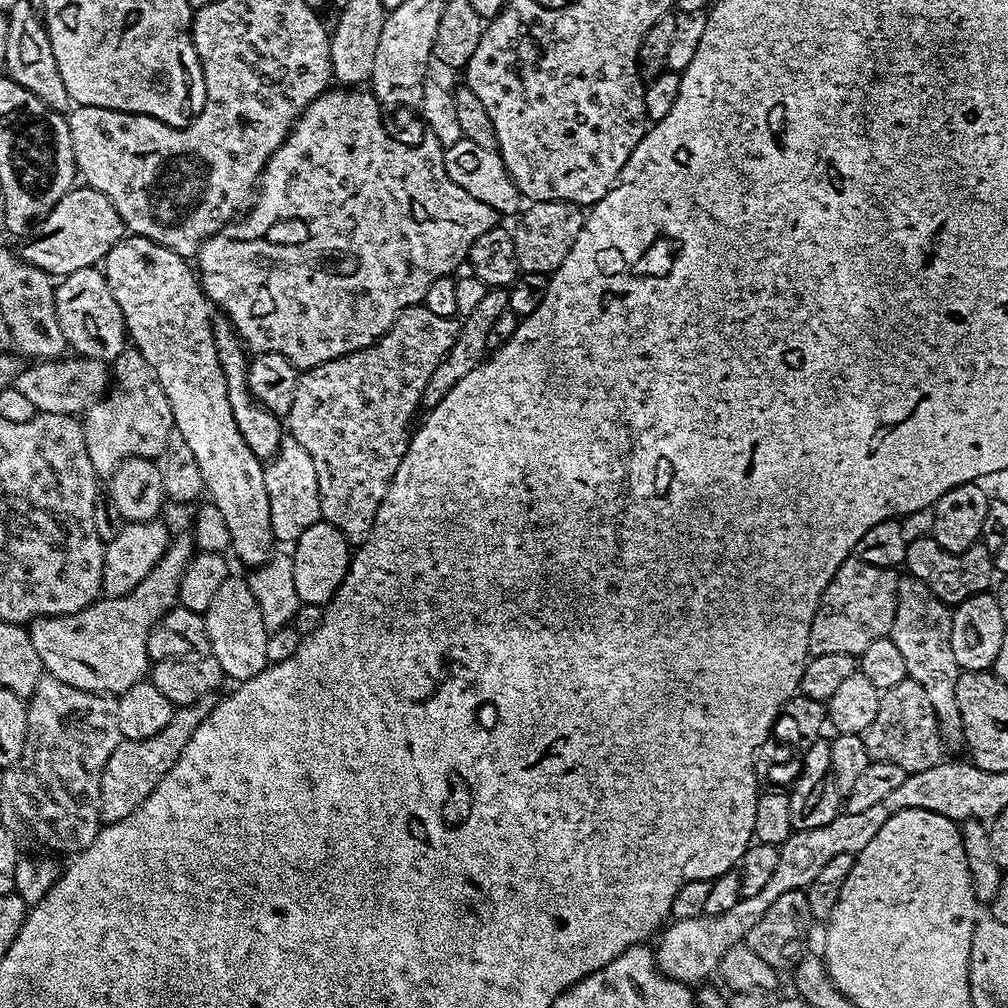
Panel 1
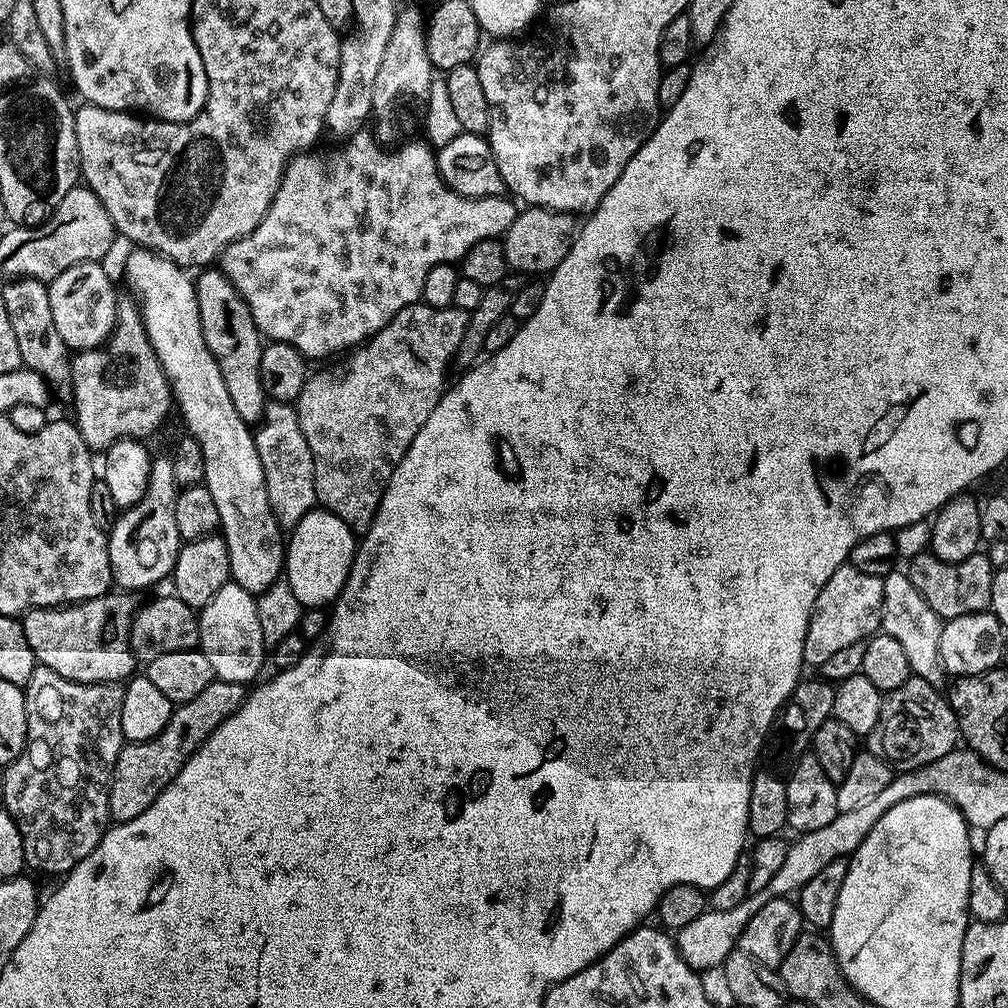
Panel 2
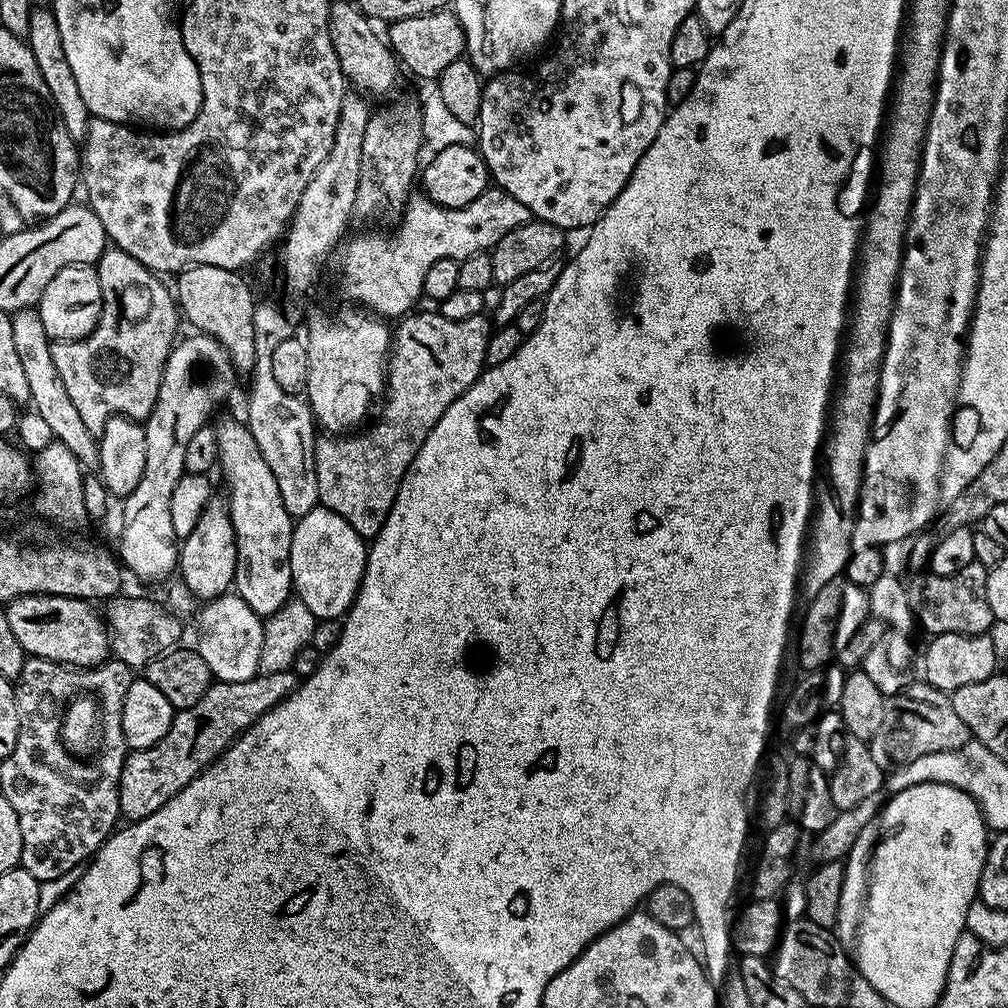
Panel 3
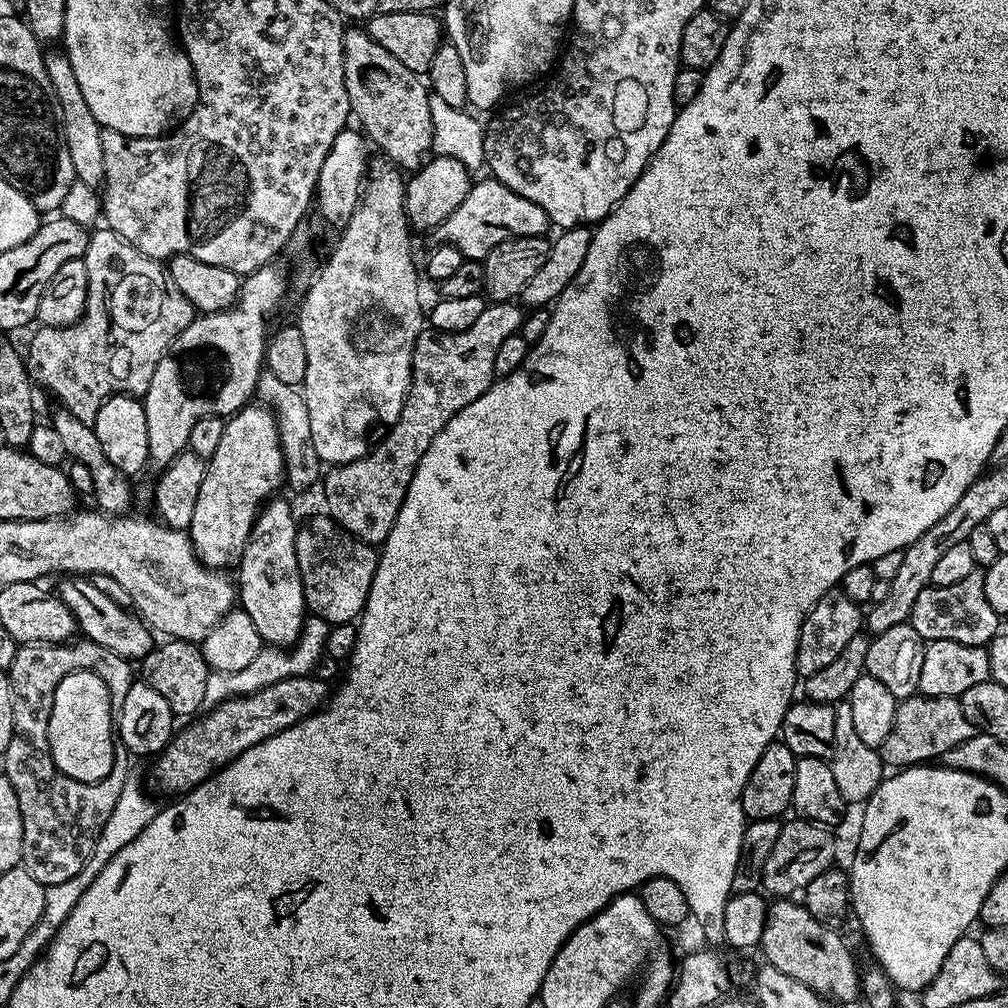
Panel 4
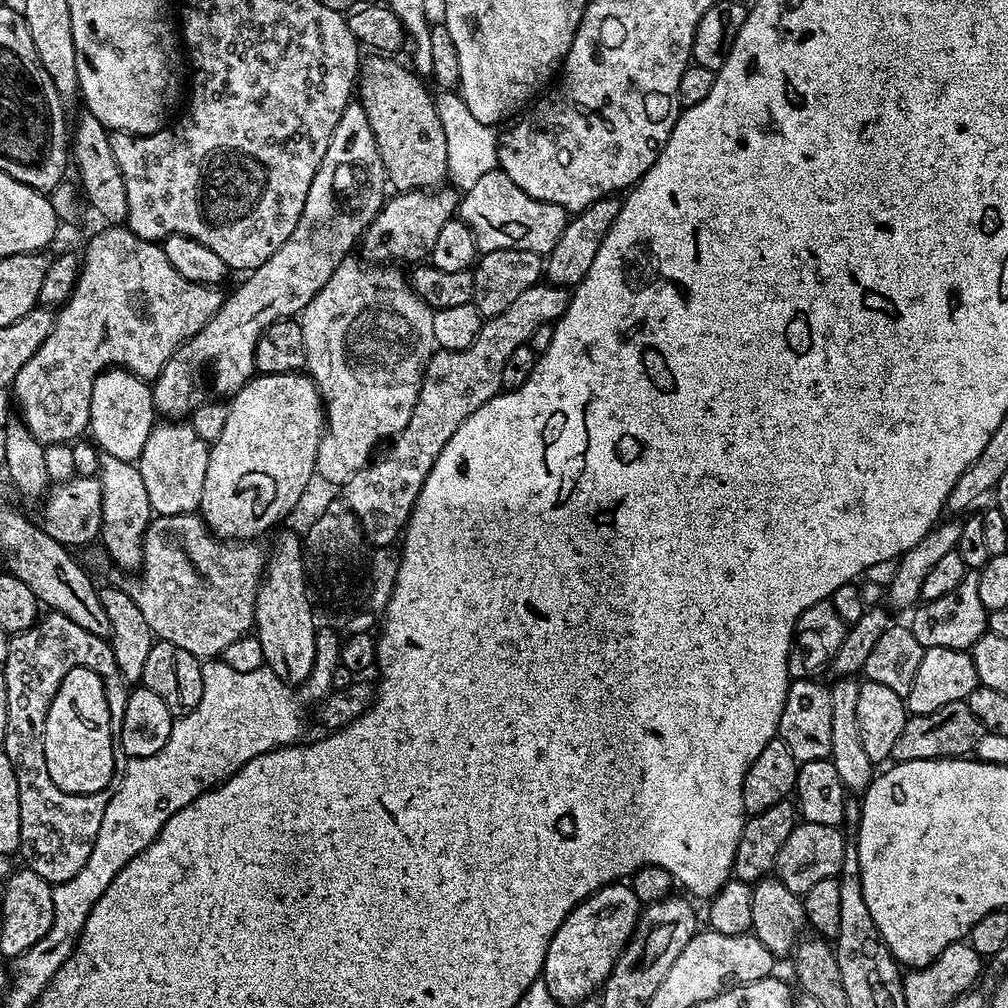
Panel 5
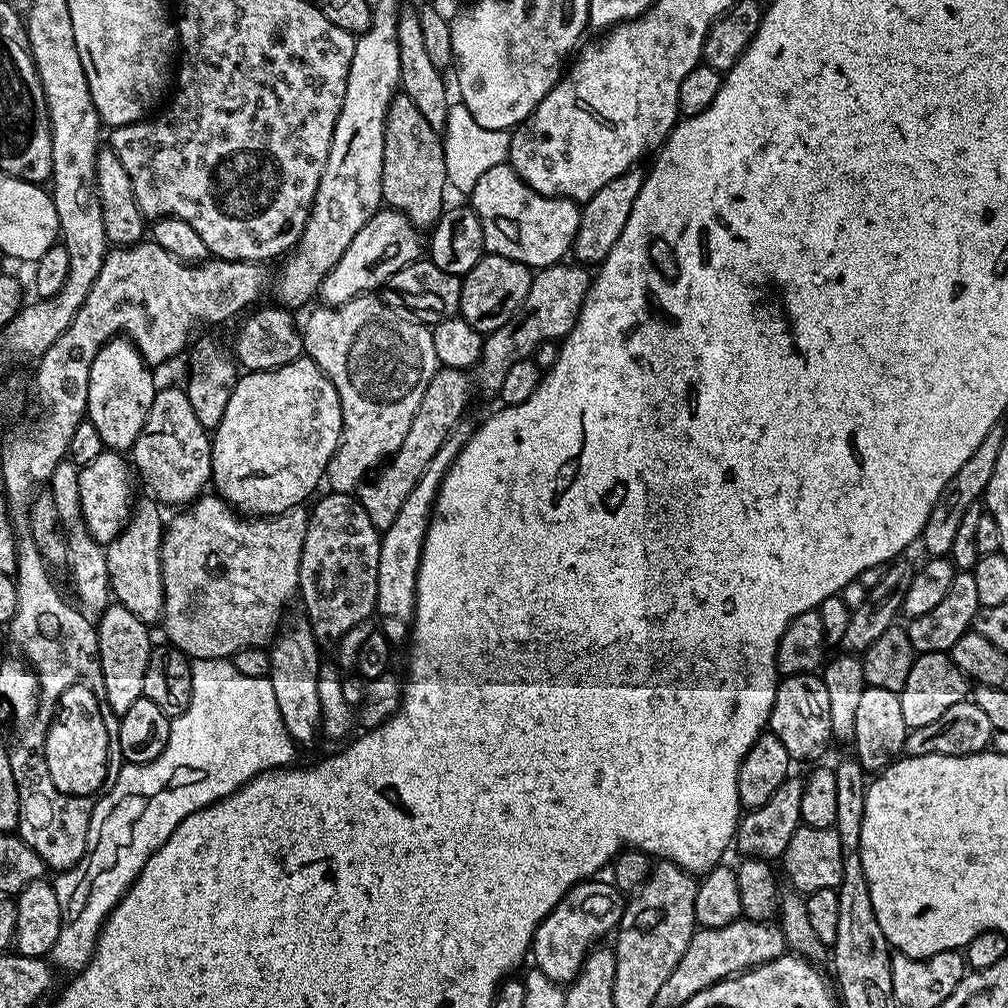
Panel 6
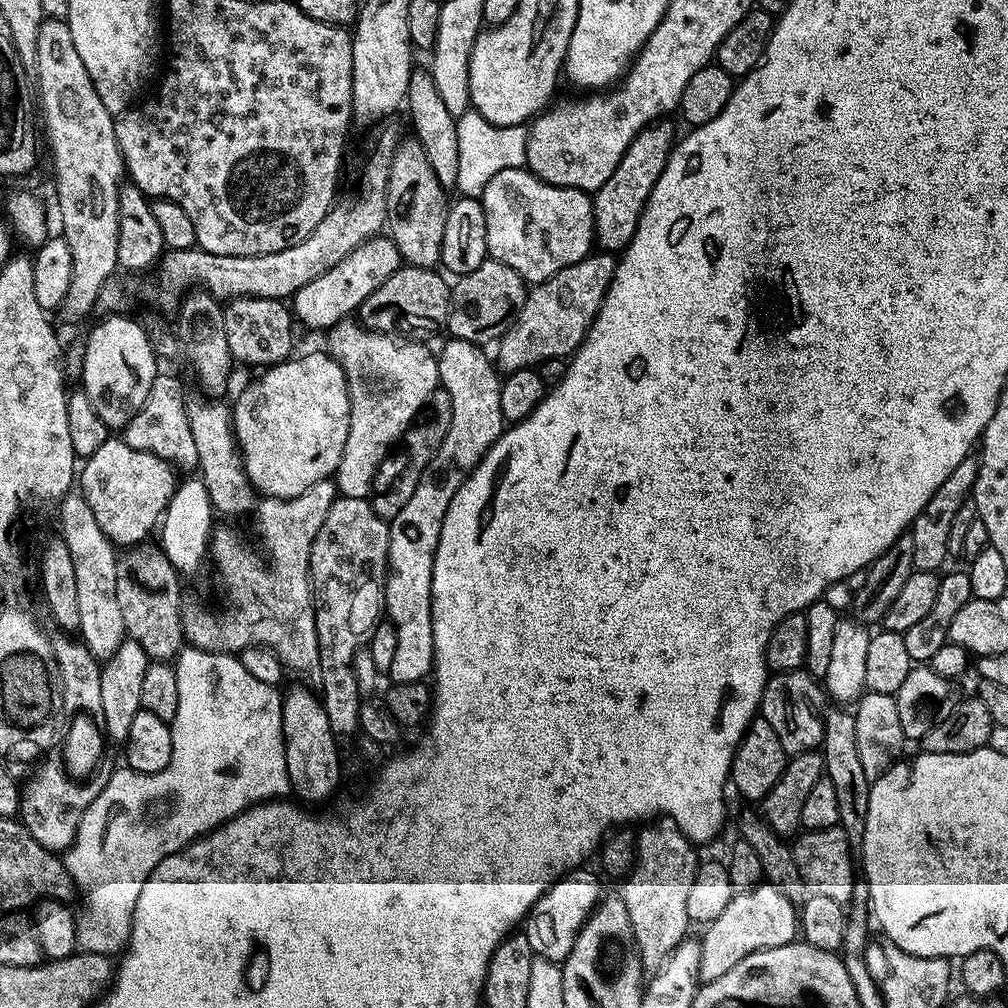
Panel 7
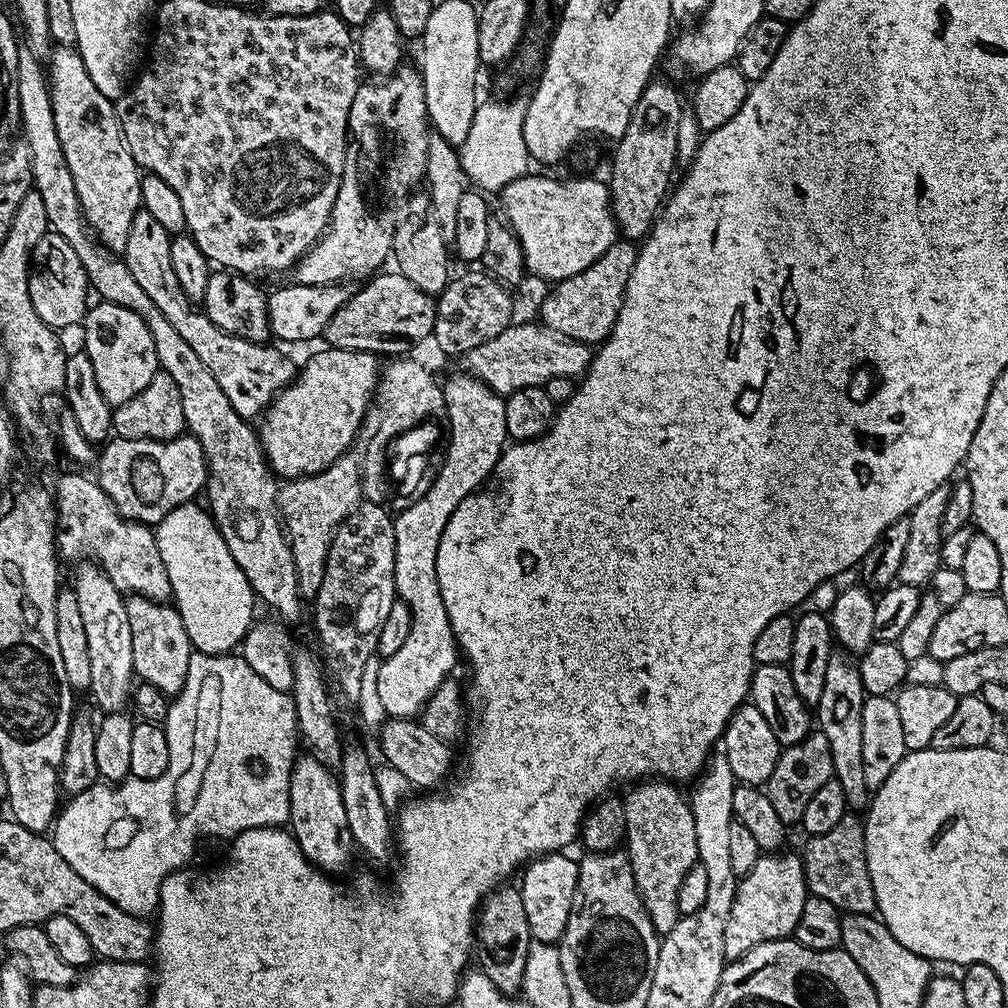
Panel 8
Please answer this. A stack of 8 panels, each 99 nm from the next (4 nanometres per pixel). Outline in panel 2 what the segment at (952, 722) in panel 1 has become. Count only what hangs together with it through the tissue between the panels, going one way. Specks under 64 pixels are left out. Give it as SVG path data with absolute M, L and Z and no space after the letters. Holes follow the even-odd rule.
M894 570L884 577L884 605L880 627L906 649L912 675L937 686L943 685L946 673L940 657L939 642L944 621L938 614L934 614L934 610L930 610L926 598L922 598L922 594L914 590L914 582L910 582L907 571Z

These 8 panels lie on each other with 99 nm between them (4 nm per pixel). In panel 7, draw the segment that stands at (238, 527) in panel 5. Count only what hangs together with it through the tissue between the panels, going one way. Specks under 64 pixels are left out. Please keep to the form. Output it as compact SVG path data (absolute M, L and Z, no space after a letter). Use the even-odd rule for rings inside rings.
M320 350L320 352L308 352L305 356L293 355L280 364L274 364L263 369L257 376L260 377L253 384L246 385L241 390L236 404L231 405L232 429L236 432L236 444L240 448L240 456L244 459L244 469L250 478L252 487L261 497L273 500L289 500L298 494L306 494L306 490L310 490L310 486L314 486L314 482L322 482L336 475L336 467L342 458L342 450L346 446L346 434L353 431L352 398L348 395L346 374L342 374L342 366L338 366L338 362L333 356L328 355L327 351Z

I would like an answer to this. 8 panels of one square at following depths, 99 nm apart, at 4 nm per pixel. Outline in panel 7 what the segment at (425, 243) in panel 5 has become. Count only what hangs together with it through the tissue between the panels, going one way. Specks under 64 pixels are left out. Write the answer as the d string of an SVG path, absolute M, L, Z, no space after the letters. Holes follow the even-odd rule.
M384 234L374 236L365 244L358 245L353 252L348 252L346 258L342 258L342 262L326 270L326 274L318 274L314 282L306 282L302 290L298 290L290 297L290 311L299 323L301 320L308 328L330 329L341 320L351 317L359 309L360 304L366 302L366 298L370 298L370 294L374 294L374 290L378 290L378 286L382 286L382 282L386 282L386 278L390 278L390 274L397 272L401 266L400 251L398 246L394 246L391 238Z

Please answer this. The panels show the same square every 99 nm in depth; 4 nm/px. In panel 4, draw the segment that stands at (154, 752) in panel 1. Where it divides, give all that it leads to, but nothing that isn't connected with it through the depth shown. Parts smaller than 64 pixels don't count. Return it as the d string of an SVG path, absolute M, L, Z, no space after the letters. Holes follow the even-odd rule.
M309 674L284 678L248 696L223 700L221 704L209 707L199 718L185 723L188 725L173 735L164 751L155 757L152 780L160 792L187 794L217 770L227 768L228 763L242 753L251 752L258 742L268 741L274 734L320 711L329 699L330 684Z

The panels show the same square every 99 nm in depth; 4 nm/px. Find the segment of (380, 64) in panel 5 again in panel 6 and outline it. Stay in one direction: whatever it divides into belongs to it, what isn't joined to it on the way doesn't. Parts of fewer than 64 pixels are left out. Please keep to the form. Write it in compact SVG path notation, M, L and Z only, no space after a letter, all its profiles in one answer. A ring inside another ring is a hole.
M397 94L388 107L384 123L384 161L382 162L382 194L389 209L401 212L412 227L428 230L440 221L446 210L444 188L449 187L441 133L422 118L418 106L410 98Z

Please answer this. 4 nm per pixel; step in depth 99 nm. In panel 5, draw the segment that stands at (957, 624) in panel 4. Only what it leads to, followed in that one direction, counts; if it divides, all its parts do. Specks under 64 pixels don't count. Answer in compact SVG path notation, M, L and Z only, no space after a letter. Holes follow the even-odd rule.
M965 571L962 582L958 582L958 586L954 586L954 590L950 590L950 594L942 594L942 598L934 598L933 600L925 600L911 613L912 621L910 627L914 638L918 638L918 642L925 648L949 648L950 650L968 650L974 642L978 642L978 638L988 631L988 609L982 606L982 598L978 595L978 578L979 571Z

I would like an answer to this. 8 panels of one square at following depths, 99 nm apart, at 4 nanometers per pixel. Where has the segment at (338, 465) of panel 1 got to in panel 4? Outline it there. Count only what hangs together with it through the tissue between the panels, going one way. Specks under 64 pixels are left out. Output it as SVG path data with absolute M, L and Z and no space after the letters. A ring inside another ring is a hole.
M492 302L474 321L474 326L461 332L421 332L412 363L412 385L402 414L387 429L384 441L373 447L361 460L332 466L322 480L324 500L328 503L327 515L364 544L383 545L384 539L402 510L410 478L422 462L422 454L430 450L430 442L474 398L482 398L497 379L494 358L506 338L517 335L526 315L525 309L516 302ZM328 476L328 477L327 477Z

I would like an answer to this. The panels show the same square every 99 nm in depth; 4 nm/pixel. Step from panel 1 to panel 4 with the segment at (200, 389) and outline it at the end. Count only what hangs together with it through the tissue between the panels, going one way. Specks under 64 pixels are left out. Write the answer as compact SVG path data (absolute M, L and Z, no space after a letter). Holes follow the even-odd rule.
M272 498L260 509L250 538L238 565L238 604L243 612L250 614L254 630L258 630L265 645L287 649L300 639L304 628L306 607L303 578L300 576L295 538L298 521L292 508L284 500Z

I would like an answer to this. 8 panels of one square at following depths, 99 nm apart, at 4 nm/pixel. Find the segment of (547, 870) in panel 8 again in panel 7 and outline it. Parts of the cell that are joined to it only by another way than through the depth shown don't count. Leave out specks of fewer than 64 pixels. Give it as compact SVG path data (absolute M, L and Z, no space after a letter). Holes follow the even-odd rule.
M577 870L569 875L563 876L561 880L555 880L534 902L534 906L522 925L522 931L526 942L530 942L530 950L533 957L541 960L564 961L574 950L574 940L582 930L582 926L590 918L590 914L600 903L602 891L600 884L592 876L587 876L584 870Z

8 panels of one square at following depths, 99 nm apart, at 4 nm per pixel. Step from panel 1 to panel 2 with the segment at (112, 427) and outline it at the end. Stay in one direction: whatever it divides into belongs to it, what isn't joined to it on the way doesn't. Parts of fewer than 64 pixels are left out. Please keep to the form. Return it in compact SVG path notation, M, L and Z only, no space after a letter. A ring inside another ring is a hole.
M117 299L116 325L112 327L112 335L99 348L80 350L71 357L72 394L70 403L76 407L74 423L82 434L82 438L93 450L107 450L111 444L119 440L147 441L164 424L168 411L173 411L172 388L164 373L164 367L154 354L154 346L150 346L150 338L146 334L144 320L140 317L140 305L135 299Z

